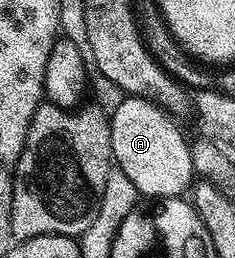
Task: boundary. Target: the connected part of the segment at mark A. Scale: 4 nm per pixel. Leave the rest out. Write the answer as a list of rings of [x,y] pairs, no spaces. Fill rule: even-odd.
[[[136,96],[122,97],[119,108],[111,112],[109,127],[111,128],[111,148],[116,169],[121,170],[135,184],[138,195],[150,194],[150,199],[175,198],[184,195],[190,189],[195,175],[191,164],[191,152],[187,138],[181,135],[181,130],[168,118],[166,111],[148,98]]]

